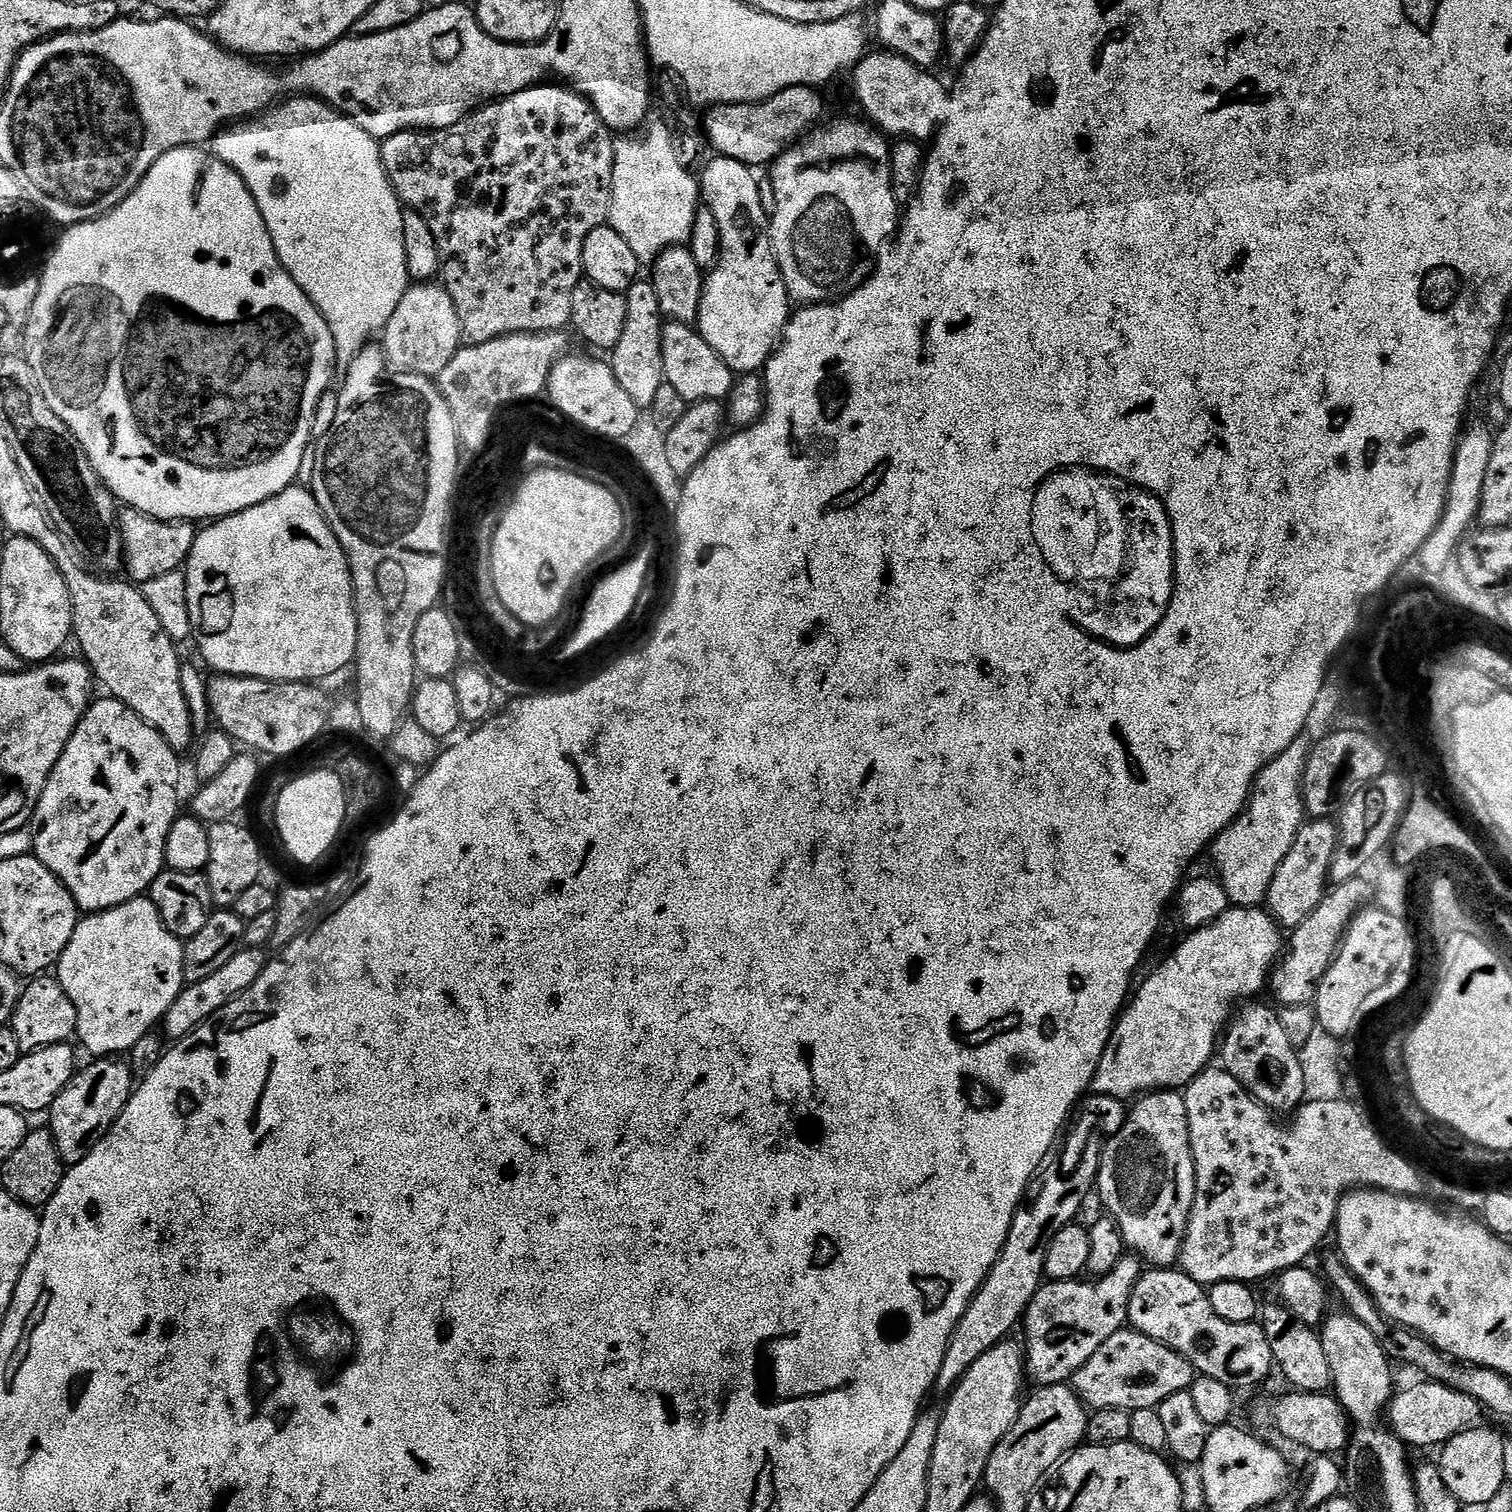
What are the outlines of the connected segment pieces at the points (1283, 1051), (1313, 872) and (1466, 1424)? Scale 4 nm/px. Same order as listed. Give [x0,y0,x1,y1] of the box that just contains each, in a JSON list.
[[1218,1002,1306,1113],[1266,818,1338,930],[1386,1383,1481,1450]]

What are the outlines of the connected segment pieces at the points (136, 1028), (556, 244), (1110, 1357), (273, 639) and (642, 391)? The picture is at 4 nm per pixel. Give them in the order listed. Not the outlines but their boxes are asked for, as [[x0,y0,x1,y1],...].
[[54,895,184,1058],[380,86,616,344],[1070,1326,1197,1413],[182,486,358,682],[610,278,666,410]]

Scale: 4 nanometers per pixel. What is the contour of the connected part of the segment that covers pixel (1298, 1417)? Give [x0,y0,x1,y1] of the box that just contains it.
[1252,1390,1350,1454]

